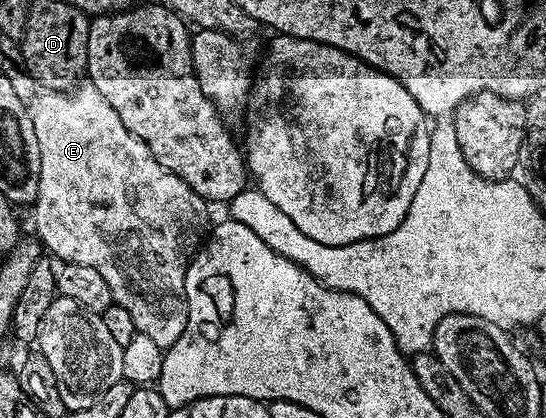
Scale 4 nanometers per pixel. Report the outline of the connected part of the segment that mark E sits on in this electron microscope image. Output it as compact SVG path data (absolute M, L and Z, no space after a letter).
M79 83L69 92L41 91L32 100L30 109L32 123L34 124L34 136L38 136L38 152L42 160L40 179L38 180L38 196L34 203L37 234L35 237L47 253L49 250L50 253L57 254L61 263L86 264L90 268L94 268L94 272L101 274L102 280L106 280L106 284L110 288L113 303L126 308L126 312L130 312L130 320L134 320L137 334L145 334L163 348L173 346L178 340L178 336L182 336L182 332L186 328L186 320L188 319L186 272L189 262L192 261L192 255L200 249L202 239L209 229L209 203L198 197L182 179L174 176L174 172L162 168L162 164L158 164L158 160L154 160L150 148L146 148L146 144L142 140L138 140L138 136L131 134L126 128L126 124L122 124L122 120L118 120L118 112L114 112L114 108L103 99L102 92L94 88L92 83Z

